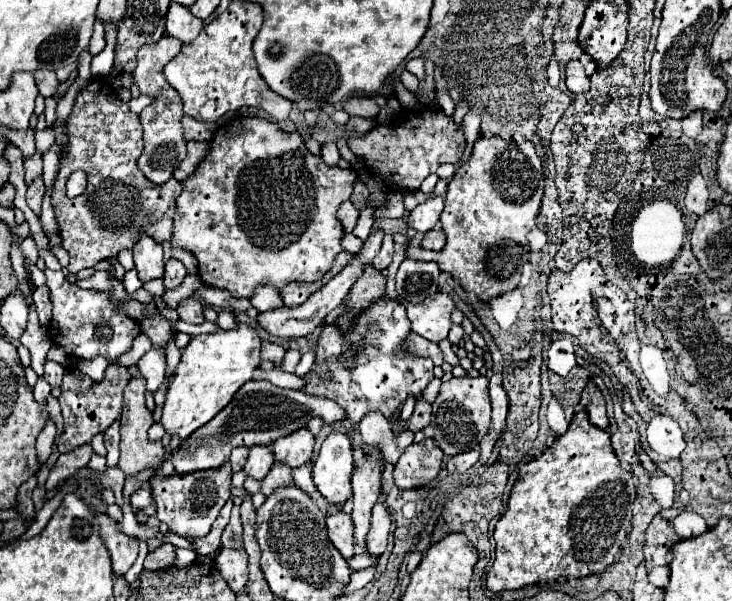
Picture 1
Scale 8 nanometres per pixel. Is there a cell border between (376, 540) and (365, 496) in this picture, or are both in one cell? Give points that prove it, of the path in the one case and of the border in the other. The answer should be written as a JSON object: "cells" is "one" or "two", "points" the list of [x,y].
{"cells":"two","points":[[366,549],[367,533],[370,529],[372,508],[378,501]]}

